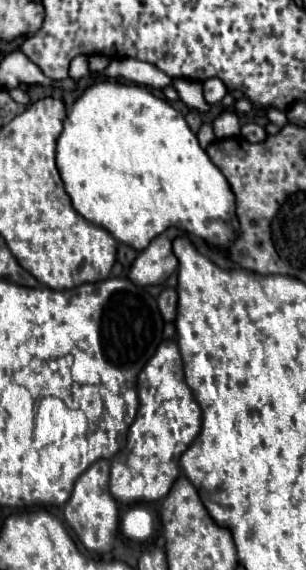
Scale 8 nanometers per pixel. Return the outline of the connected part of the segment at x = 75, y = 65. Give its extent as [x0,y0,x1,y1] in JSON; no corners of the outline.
[69,55,89,79]

